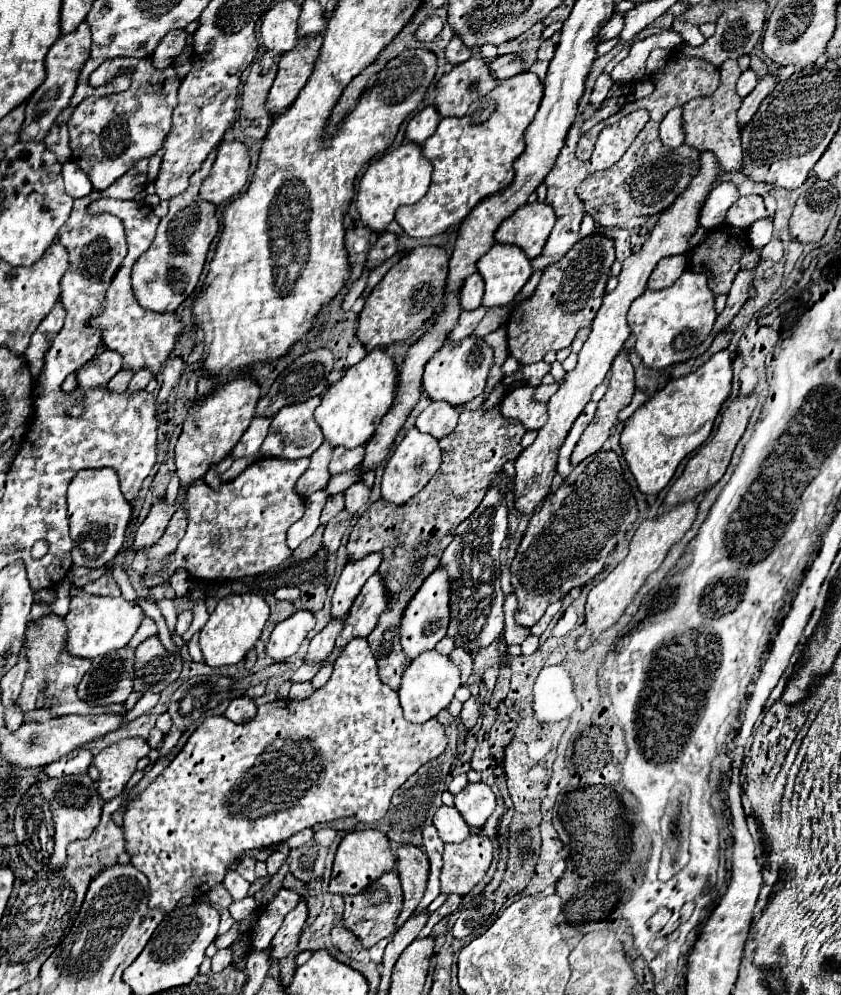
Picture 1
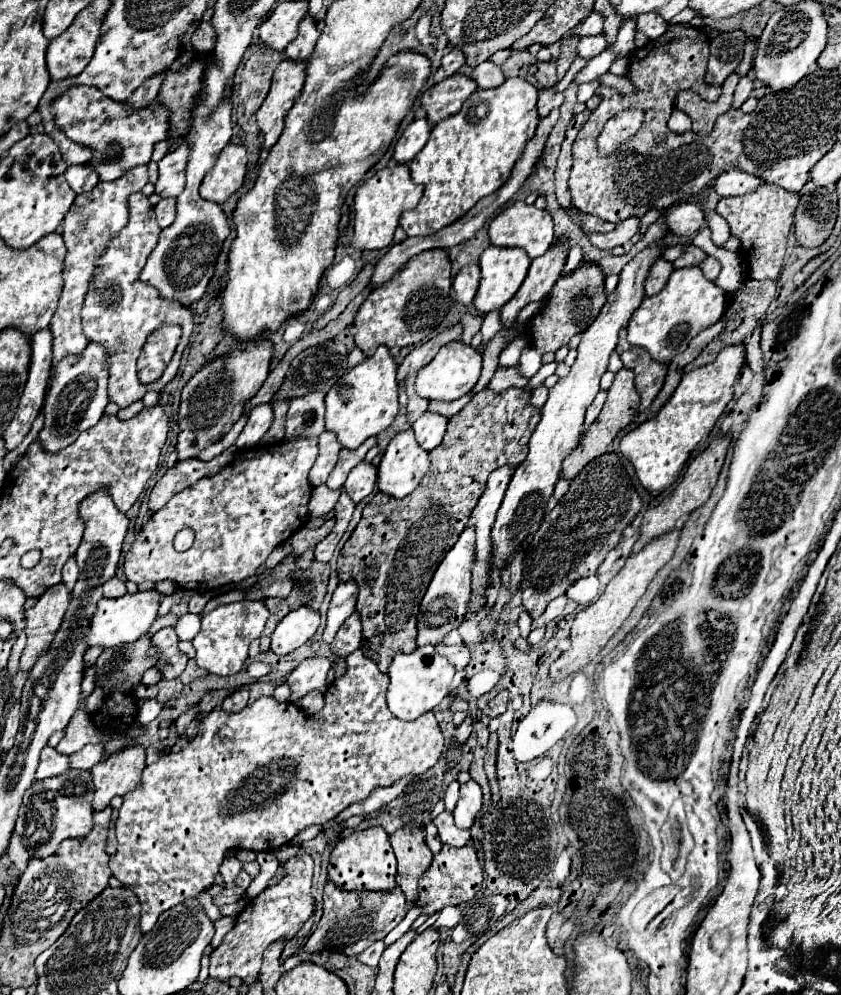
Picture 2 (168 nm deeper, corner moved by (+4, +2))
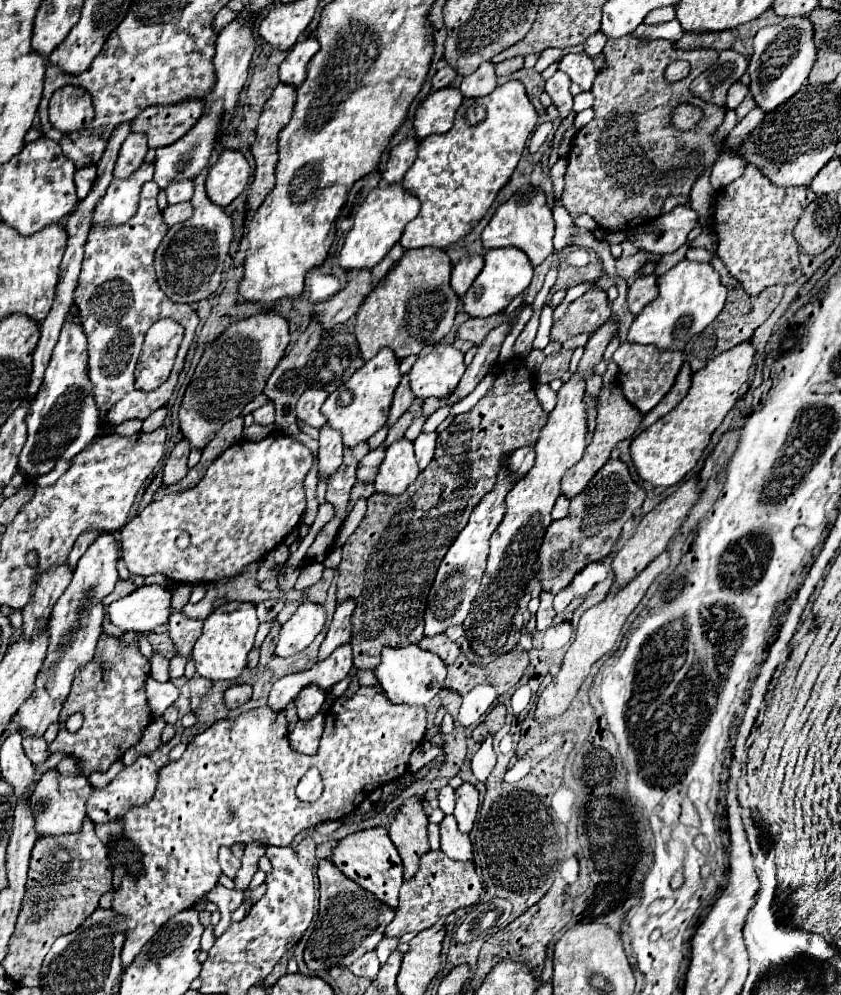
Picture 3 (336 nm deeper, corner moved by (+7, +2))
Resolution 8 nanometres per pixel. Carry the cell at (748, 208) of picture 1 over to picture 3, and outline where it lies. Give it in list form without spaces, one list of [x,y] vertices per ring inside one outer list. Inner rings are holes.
[[[754,164],[714,196],[712,230],[718,236],[718,256],[748,296],[758,296],[774,284],[792,284],[800,278],[800,248],[792,236],[804,208],[816,198],[808,186],[778,188]]]

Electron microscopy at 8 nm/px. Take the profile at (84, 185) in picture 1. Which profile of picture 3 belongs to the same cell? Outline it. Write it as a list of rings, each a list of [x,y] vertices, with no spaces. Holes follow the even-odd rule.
[[[88,166],[88,168],[80,168],[76,172],[76,190],[78,190],[78,198],[84,200],[92,188],[96,180],[96,166]]]

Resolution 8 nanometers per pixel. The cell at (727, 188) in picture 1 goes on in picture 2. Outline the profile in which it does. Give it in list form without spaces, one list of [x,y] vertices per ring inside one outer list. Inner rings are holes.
[[[689,202],[677,204],[669,210],[667,224],[673,234],[691,238],[695,236],[695,232],[699,232],[705,226],[705,212],[697,204],[689,204]]]

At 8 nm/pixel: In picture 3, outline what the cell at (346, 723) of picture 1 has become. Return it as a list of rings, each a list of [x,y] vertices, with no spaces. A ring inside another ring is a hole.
[[[360,688],[358,694],[354,694],[352,698],[338,698],[332,708],[326,712],[326,728],[324,728],[324,734],[322,734],[322,740],[320,740],[320,748],[314,756],[302,756],[298,754],[296,750],[290,748],[288,744],[288,730],[286,730],[286,720],[284,720],[284,712],[272,712],[268,706],[264,708],[256,708],[252,712],[246,712],[234,720],[218,720],[216,724],[212,724],[208,730],[204,730],[200,736],[196,736],[188,746],[186,746],[186,752],[184,756],[178,760],[178,762],[172,762],[172,764],[166,764],[162,770],[160,770],[160,776],[158,776],[158,786],[156,786],[156,794],[154,798],[150,800],[150,804],[146,804],[146,808],[132,808],[132,812],[128,812],[128,816],[124,818],[124,834],[128,840],[132,840],[138,848],[138,852],[144,856],[142,858],[142,864],[144,864],[144,874],[138,876],[138,878],[132,878],[132,876],[126,876],[120,884],[120,890],[114,894],[114,902],[112,902],[112,910],[126,916],[128,922],[126,922],[126,940],[124,940],[124,946],[122,946],[122,966],[124,970],[128,968],[128,964],[134,962],[134,958],[140,954],[140,948],[172,918],[176,916],[178,912],[182,910],[188,910],[192,908],[200,898],[204,898],[216,884],[218,884],[218,878],[222,876],[222,868],[220,864],[216,864],[216,856],[218,856],[218,848],[220,846],[232,846],[236,842],[260,842],[264,846],[290,846],[290,842],[294,840],[294,836],[310,826],[316,826],[320,822],[326,822],[326,820],[340,820],[342,816],[350,814],[352,810],[356,810],[360,806],[360,802],[364,798],[368,798],[376,788],[384,786],[386,782],[390,780],[396,780],[400,776],[406,774],[408,770],[408,758],[412,754],[412,750],[422,742],[424,738],[424,732],[426,732],[426,710],[424,708],[418,708],[418,706],[392,706],[392,702],[376,692],[374,688]],[[316,766],[320,772],[322,772],[322,780],[324,780],[324,794],[316,800],[316,802],[302,802],[296,798],[294,790],[296,790],[296,784],[300,782],[300,778],[308,772],[308,768]]]

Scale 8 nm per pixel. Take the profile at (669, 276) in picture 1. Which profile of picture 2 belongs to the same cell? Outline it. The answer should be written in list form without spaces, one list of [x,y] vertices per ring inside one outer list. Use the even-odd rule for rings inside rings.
[[[659,258],[653,264],[653,268],[649,270],[649,276],[645,280],[645,296],[653,296],[653,294],[661,292],[663,286],[667,284],[671,272],[673,272],[673,264],[669,260],[665,260],[665,258]]]

